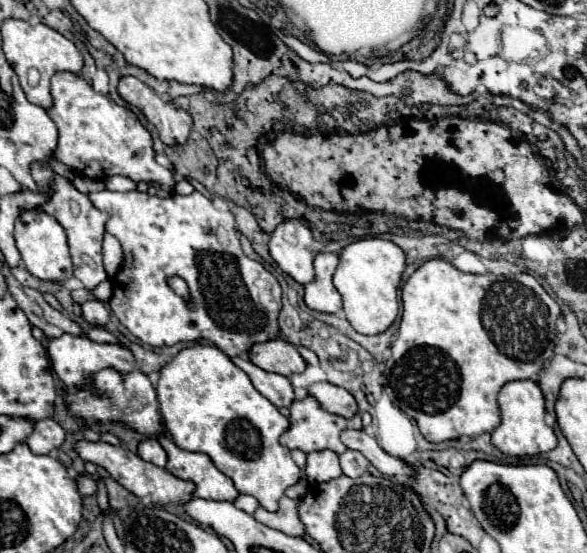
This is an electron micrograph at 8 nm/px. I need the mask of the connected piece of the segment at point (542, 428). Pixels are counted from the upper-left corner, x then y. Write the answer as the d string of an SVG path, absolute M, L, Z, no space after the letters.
M526 379L526 381L510 381L502 387L498 393L498 405L502 411L502 423L498 429L492 431L492 443L504 453L512 457L524 457L524 455L536 455L552 451L558 445L558 439L554 435L554 429L546 425L546 407L544 407L544 395L538 387L538 383Z

